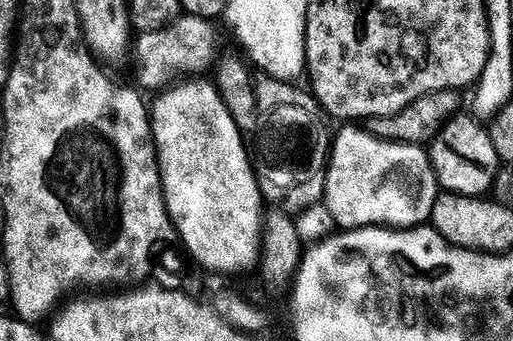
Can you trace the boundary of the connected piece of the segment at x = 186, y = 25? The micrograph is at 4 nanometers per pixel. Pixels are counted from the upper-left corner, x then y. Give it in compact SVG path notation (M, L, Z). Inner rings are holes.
M182 16L172 22L166 30L140 35L135 42L137 78L142 86L140 89L164 92L178 80L193 80L198 76L207 75L205 73L209 69L212 71L219 58L215 26L207 19Z

